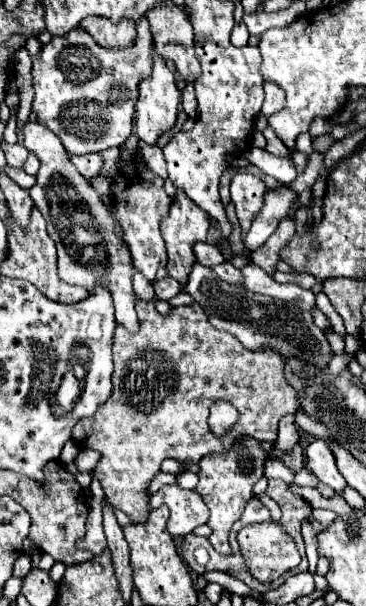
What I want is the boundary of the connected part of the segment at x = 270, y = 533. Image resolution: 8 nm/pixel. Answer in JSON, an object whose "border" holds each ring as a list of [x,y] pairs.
{"border":[[[262,494],[258,496],[260,502],[264,506],[268,506],[270,514],[272,514],[272,522],[264,522],[264,524],[252,524],[252,526],[246,526],[244,530],[240,530],[238,534],[238,542],[240,542],[240,548],[242,548],[242,556],[246,560],[246,566],[250,568],[252,576],[260,582],[274,582],[278,578],[282,578],[286,572],[294,570],[298,564],[300,564],[300,554],[294,546],[294,540],[282,530],[280,526],[280,508],[278,504],[268,496],[268,494]]]}

